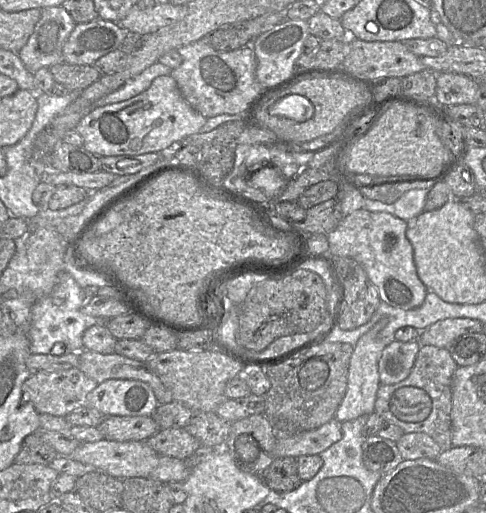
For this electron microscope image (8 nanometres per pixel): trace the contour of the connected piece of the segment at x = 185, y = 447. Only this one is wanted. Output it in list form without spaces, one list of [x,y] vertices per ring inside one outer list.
[[[186,428],[159,429],[146,442],[160,456],[180,460],[187,459],[200,445]]]

